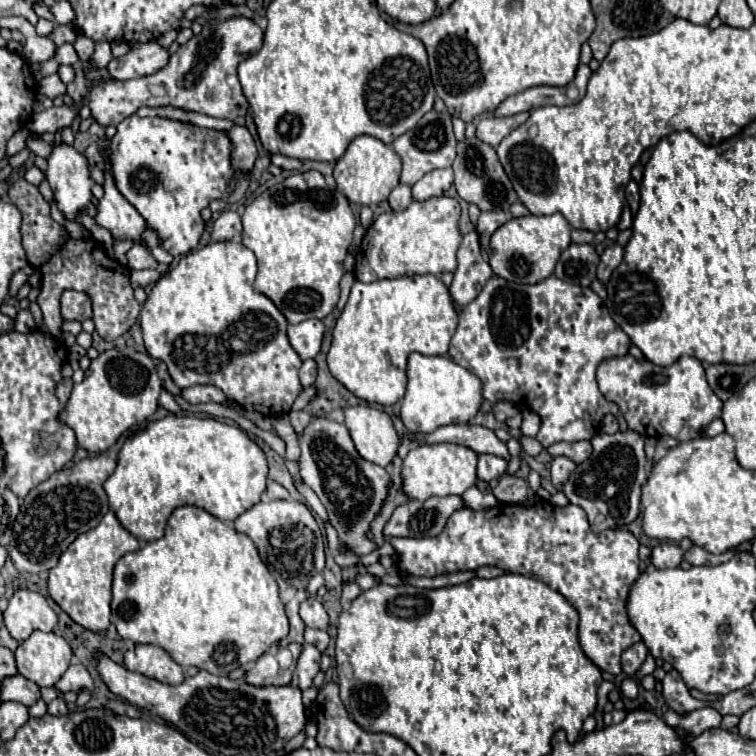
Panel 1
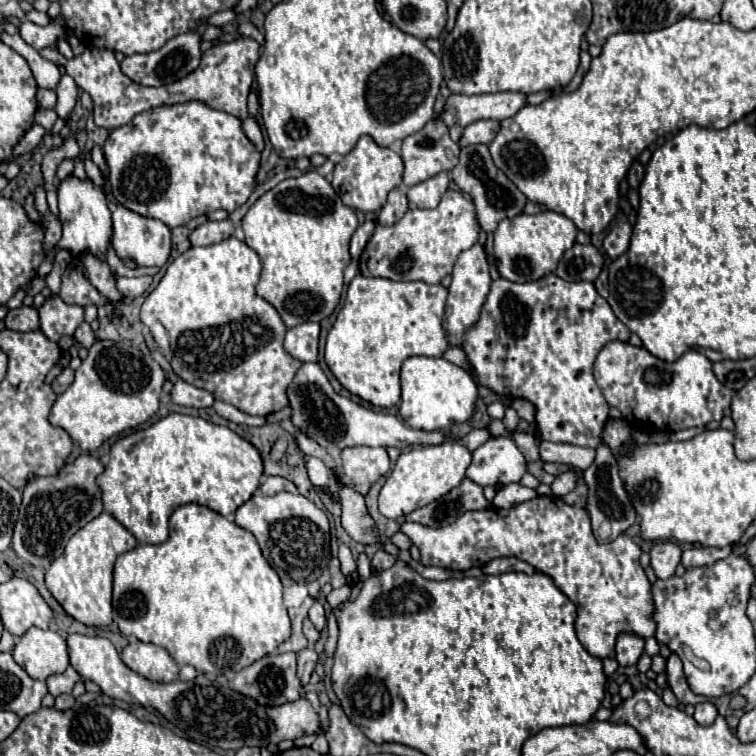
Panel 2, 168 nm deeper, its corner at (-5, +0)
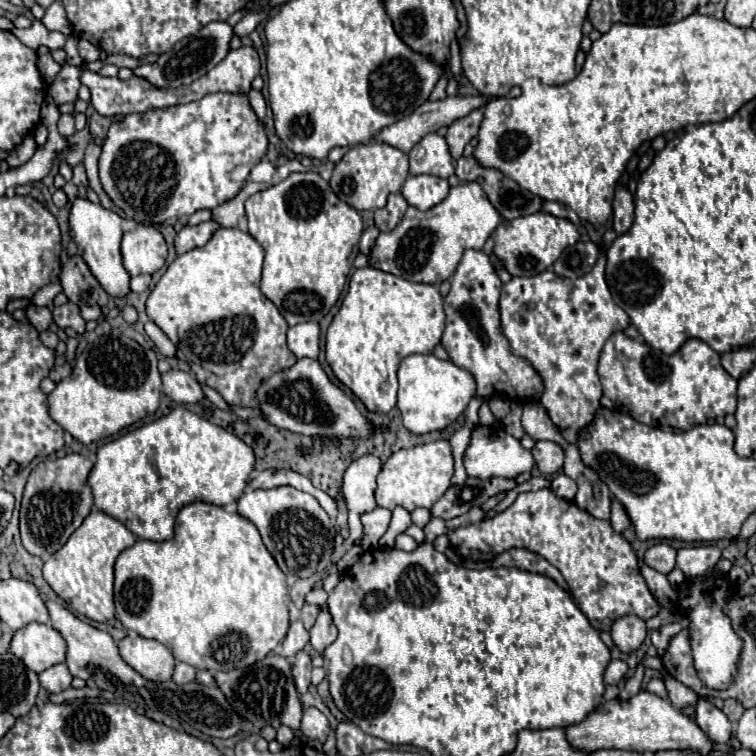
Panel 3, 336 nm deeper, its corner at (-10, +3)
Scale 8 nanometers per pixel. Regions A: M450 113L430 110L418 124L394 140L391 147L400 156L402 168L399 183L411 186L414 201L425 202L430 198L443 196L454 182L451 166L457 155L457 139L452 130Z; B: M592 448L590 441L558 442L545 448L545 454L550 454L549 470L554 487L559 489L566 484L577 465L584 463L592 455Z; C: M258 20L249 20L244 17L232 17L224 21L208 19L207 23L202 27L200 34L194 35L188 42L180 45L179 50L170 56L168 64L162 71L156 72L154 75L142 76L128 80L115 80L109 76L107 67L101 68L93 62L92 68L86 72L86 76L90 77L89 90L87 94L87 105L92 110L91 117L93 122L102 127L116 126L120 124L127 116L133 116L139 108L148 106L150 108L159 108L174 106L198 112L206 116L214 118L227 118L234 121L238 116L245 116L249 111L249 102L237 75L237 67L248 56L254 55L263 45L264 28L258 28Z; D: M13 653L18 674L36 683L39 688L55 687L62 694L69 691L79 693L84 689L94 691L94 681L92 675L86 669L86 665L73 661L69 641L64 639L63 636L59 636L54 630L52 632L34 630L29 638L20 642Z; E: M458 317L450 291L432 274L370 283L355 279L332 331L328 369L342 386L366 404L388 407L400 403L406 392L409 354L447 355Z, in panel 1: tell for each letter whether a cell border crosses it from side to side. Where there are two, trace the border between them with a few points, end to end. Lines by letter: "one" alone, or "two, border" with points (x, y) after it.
A: two, border (450, 168), (442, 167), (427, 171), (411, 187)
B: two, border (550, 459), (557, 455), (565, 455), (576, 465)
C: one
D: two, border (73, 661), (55, 682), (55, 686)
E: one

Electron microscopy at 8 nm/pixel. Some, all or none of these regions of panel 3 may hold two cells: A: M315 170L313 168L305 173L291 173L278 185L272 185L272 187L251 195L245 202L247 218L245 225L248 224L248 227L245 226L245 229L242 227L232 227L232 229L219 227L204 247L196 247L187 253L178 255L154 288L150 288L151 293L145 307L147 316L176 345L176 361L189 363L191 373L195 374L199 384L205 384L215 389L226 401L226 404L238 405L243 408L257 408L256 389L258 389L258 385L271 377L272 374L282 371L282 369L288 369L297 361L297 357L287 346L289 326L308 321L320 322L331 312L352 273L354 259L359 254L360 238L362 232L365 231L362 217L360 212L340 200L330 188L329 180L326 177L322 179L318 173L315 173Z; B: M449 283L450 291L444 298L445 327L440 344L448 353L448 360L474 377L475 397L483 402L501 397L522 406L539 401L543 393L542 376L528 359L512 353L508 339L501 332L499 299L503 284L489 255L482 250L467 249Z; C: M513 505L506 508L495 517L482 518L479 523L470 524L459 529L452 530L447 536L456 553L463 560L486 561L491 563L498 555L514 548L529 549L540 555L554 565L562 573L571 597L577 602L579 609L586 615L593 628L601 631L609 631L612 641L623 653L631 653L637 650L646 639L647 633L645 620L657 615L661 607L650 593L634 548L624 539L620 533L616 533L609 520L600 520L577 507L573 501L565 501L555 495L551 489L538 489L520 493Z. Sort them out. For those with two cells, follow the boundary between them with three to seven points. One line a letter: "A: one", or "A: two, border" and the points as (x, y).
A: two, border (245, 228), (264, 251), (260, 274), (260, 290), (275, 306), (288, 326)
B: one
C: two, border (645, 619), (636, 614), (624, 614), (609, 627), (609, 630)

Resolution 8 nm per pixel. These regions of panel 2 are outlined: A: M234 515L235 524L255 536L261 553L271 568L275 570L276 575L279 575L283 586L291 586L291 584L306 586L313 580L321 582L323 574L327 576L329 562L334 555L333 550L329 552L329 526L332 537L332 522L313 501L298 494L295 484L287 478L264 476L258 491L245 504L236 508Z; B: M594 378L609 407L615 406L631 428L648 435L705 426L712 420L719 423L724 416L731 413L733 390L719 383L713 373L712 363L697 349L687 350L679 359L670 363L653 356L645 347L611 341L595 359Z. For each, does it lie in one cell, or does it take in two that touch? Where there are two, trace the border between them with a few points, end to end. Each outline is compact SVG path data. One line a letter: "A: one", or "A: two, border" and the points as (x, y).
A: two, border (257, 491), (265, 495), (273, 495), (279, 491), (297, 493)
B: one

